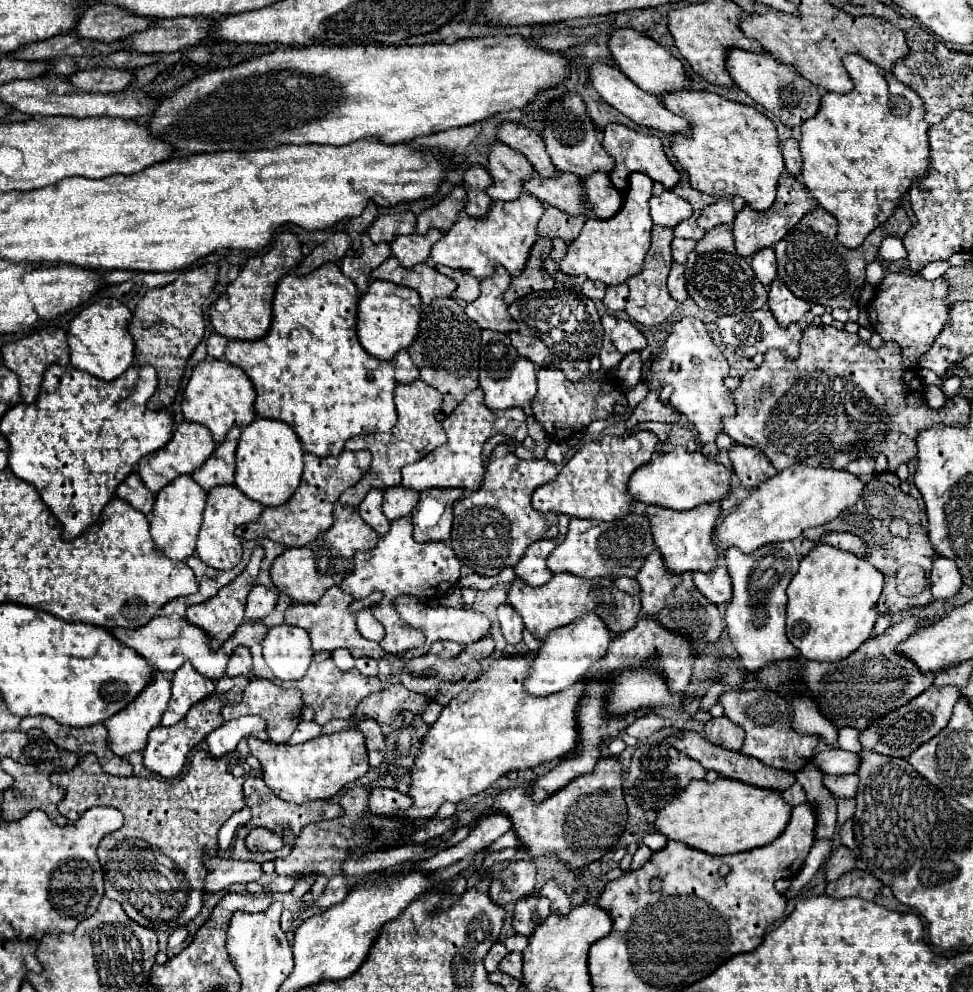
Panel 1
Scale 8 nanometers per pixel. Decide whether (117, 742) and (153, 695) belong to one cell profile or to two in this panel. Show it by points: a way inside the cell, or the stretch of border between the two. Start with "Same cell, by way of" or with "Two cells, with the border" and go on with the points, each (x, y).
Same cell, by way of (136, 719)

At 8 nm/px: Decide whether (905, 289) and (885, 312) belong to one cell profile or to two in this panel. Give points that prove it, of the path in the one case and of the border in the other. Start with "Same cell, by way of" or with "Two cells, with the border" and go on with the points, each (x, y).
Same cell, by way of (894, 312)

